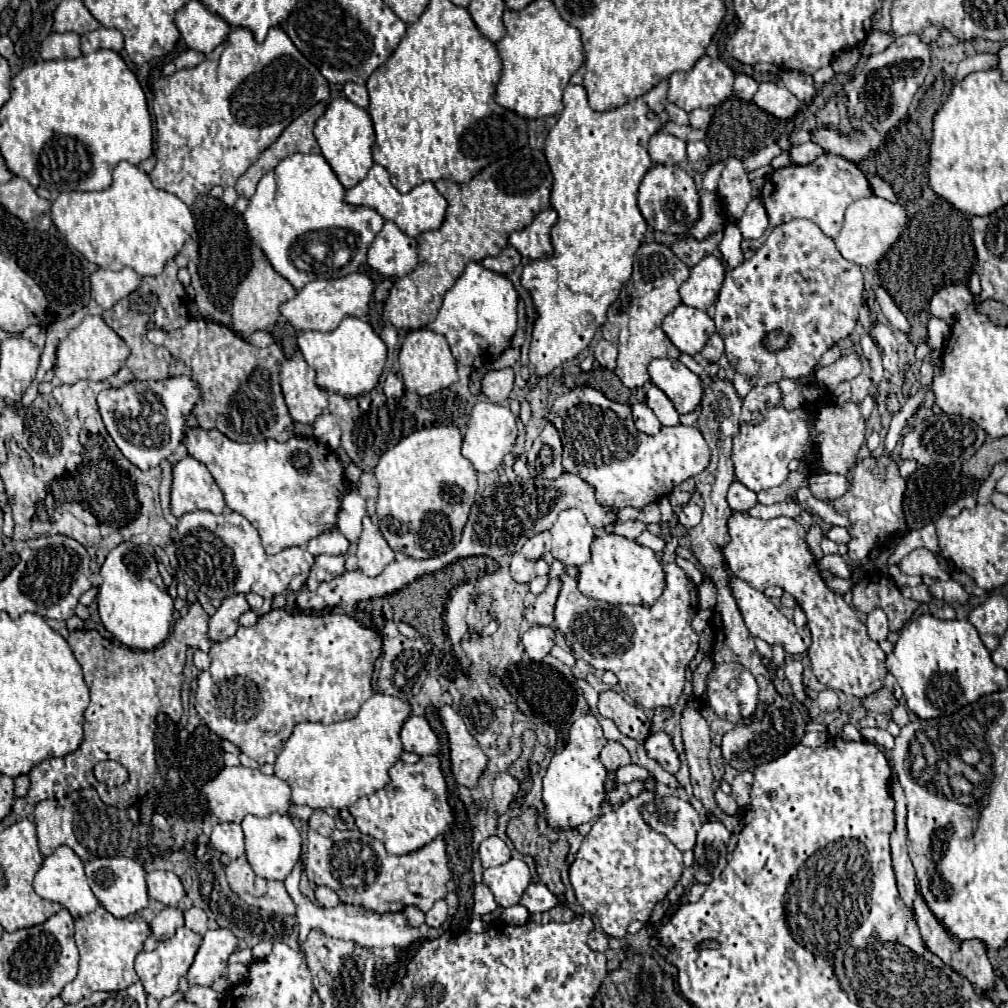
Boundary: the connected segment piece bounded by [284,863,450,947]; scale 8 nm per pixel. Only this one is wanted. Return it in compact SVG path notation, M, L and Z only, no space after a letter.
M302 863L296 865L296 869L292 869L292 873L286 877L284 887L288 891L288 895L292 897L294 905L296 905L296 917L300 923L300 943L306 939L310 929L322 929L326 935L336 937L336 939L352 939L364 947L386 947L386 945L400 945L400 947L408 947L416 941L422 939L438 939L444 931L448 931L450 921L446 921L440 927L430 927L430 925L420 925L420 927L412 927L410 921L406 919L404 913L368 913L364 907L358 905L338 905L332 909L324 909L316 903L312 903L306 895L302 895L298 883L300 883L300 875L302 875Z

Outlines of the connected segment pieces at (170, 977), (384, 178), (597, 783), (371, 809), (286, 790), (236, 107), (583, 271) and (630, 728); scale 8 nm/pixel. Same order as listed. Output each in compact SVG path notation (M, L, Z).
M180 927L180 931L176 931L174 937L162 941L154 951L138 953L134 969L136 969L136 973L138 973L138 977L140 977L142 985L144 985L146 995L160 1001L160 999L170 997L172 993L176 993L178 991L178 981L180 981L180 977L184 977L188 973L188 969L190 969L190 965L194 961L194 955L196 955L196 951L200 947L200 941L202 941L200 935L196 935L194 931L190 931L186 927Z
M372 165L366 179L362 179L358 185L354 185L352 189L346 191L344 201L350 205L370 207L370 209L378 211L386 221L396 223L400 227L400 231L404 231L408 237L418 237L424 231L438 229L444 221L444 211L446 211L446 201L444 201L444 197L440 197L434 183L426 181L402 195L392 187L390 175L382 165Z
M582 715L578 717L568 735L568 743L562 751L554 753L548 771L544 775L544 791L542 801L546 805L548 823L558 829L578 827L592 817L598 815L600 803L606 797L604 781L606 781L606 767L600 761L600 751L604 749L606 739L602 735L602 727L594 715Z
M436 755L422 757L414 765L396 761L390 767L388 775L390 783L386 787L382 787L374 795L358 799L350 807L350 813L356 819L356 827L360 829L360 833L382 841L388 853L404 855L420 849L420 845L426 845L436 835L444 835L450 829L454 817L448 805L446 781Z
M242 765L238 767L224 767L214 779L204 783L202 787L210 811L220 821L232 821L240 823L246 813L256 817L268 817L270 813L286 813L290 805L290 787L286 781L280 781L274 775L264 775L258 769L246 769Z
M236 27L228 33L226 41L222 41L212 53L206 55L206 59L192 67L192 69L182 69L182 71L176 71L174 75L170 77L160 77L156 83L154 83L154 99L152 99L152 113L154 113L154 119L156 119L156 165L154 169L150 171L150 179L152 179L152 185L156 189L162 189L166 193L172 193L176 195L180 201L184 201L186 205L192 205L196 195L202 195L202 193L210 193L210 189L214 185L220 185L220 187L230 187L236 183L236 179L240 175L244 175L244 171L248 169L248 165L252 165L252 161L256 161L256 157L276 141L276 137L284 131L284 127L288 127L296 117L300 117L304 111L308 111L312 105L320 103L320 101L328 101L330 97L330 89L328 89L328 81L320 75L320 71L292 45L290 37L278 29L278 27L272 27L264 39L264 43L256 43L252 33L248 29L242 29L242 27Z
M660 81L654 89L638 99L616 107L612 111L596 113L586 101L586 89L582 85L568 85L564 89L564 111L558 123L550 129L544 155L554 175L550 203L558 213L558 221L550 231L554 253L552 257L533 260L524 267L522 287L532 295L536 309L536 321L530 343L530 363L536 369L536 377L548 377L554 367L578 357L592 341L596 329L606 321L606 311L618 297L624 281L632 275L634 253L644 241L648 225L636 205L638 185L652 161L648 157L648 139L660 129L660 111L664 109L668 83Z
M604 691L598 699L598 711L602 717L612 719L618 731L630 739L645 741L650 735L651 722L644 715L642 707L626 703L618 693Z

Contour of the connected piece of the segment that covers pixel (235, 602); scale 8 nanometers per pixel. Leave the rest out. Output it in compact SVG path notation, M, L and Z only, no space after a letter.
M238 593L238 595L230 595L222 601L222 605L218 607L218 611L210 617L210 639L212 641L222 641L226 637L232 637L238 629L238 619L242 613L246 613L250 609L246 595Z

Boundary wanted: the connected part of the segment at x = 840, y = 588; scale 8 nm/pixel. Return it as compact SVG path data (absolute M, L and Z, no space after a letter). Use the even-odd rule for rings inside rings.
M822 573L822 577L824 577L824 581L826 581L826 585L834 591L834 593L840 593L840 595L844 595L846 591L850 591L852 587L854 587L854 581L852 579L840 579L840 577L832 577L830 573Z

